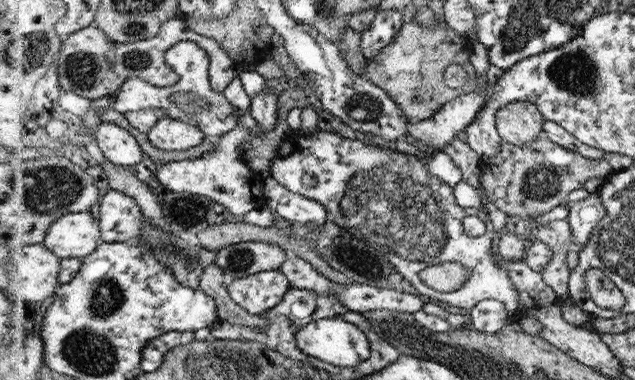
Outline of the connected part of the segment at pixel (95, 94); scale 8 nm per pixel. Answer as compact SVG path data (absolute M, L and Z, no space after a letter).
M180 17L167 20L161 28L161 33L153 39L139 40L133 43L116 42L99 26L90 26L71 34L68 40L64 41L60 52L61 58L58 67L60 78L62 78L61 85L64 90L89 99L104 98L104 96L118 93L124 86L124 82L135 76L156 86L174 86L174 84L179 84L181 74L176 72L167 61L166 53L179 42L186 40L197 42L210 53L210 86L218 92L224 93L240 74L240 70L234 67L235 60L231 58L225 48L220 47L218 40L198 34L188 26L186 19Z

